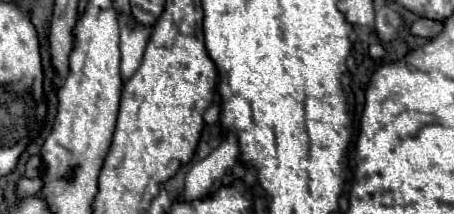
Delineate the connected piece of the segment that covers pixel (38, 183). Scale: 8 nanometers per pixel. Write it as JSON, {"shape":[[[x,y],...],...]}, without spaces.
{"shape":[[[43,175],[35,178],[21,178],[19,182],[17,182],[17,190],[19,190],[19,196],[21,198],[27,198],[27,196],[33,196],[33,194],[37,194],[41,187],[43,186]]]}

